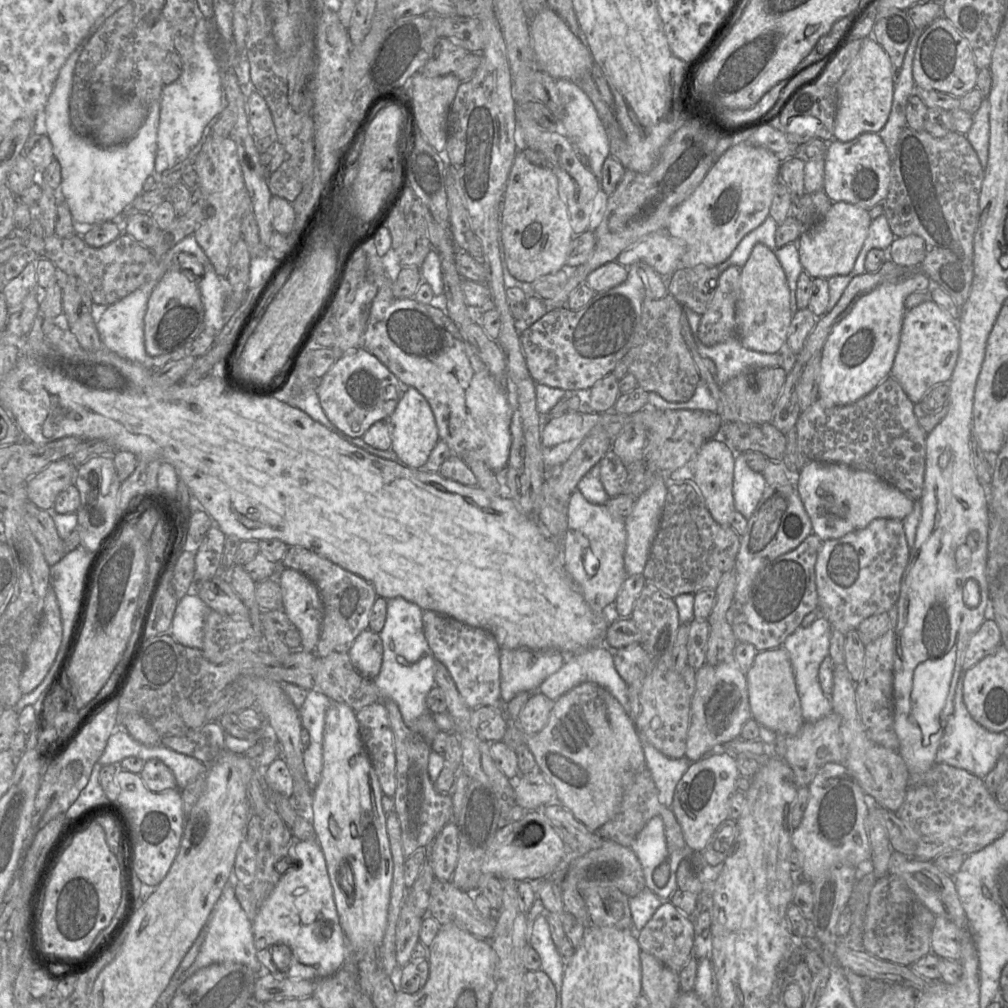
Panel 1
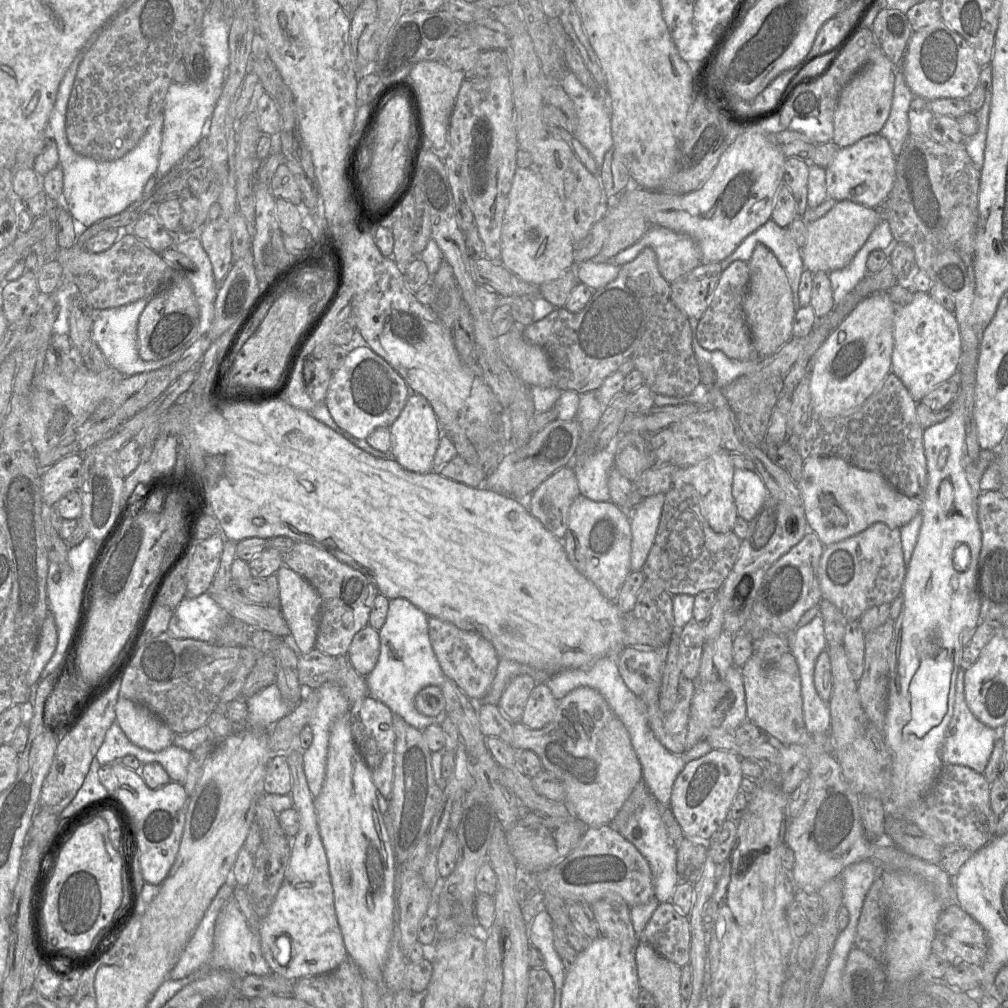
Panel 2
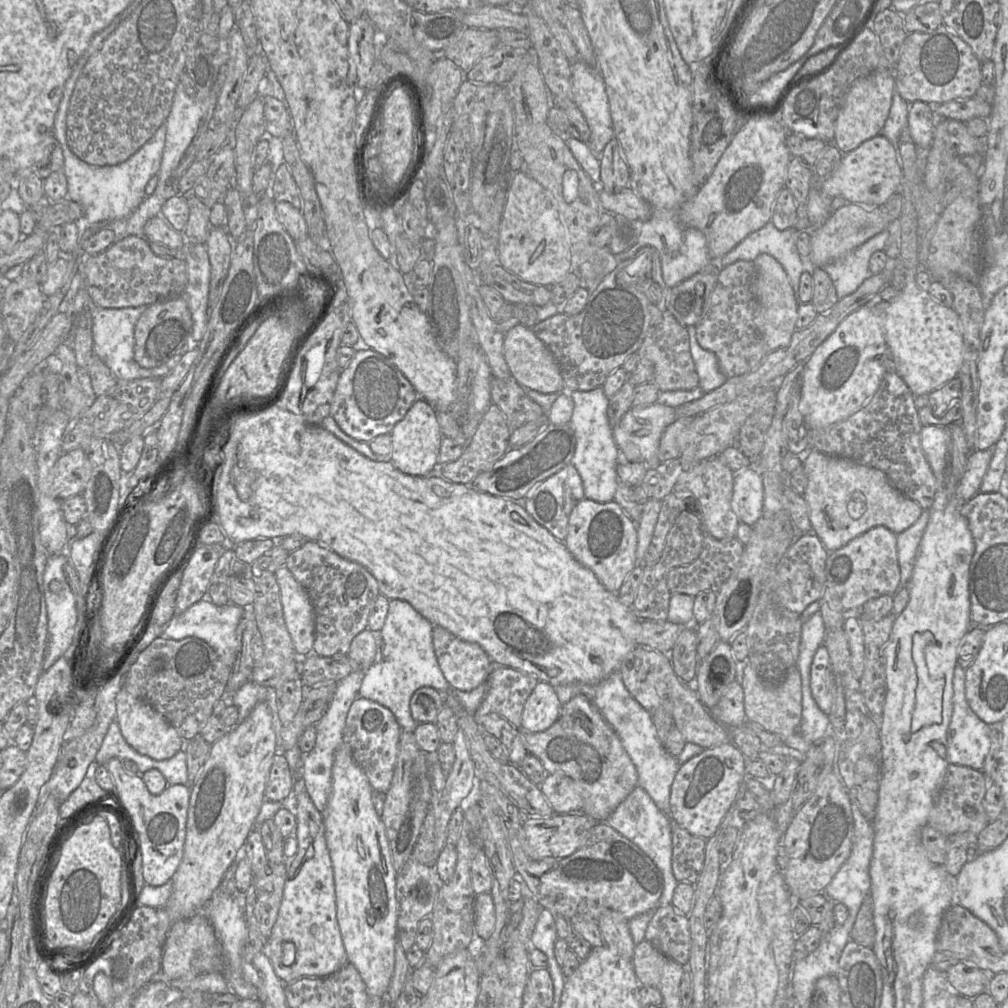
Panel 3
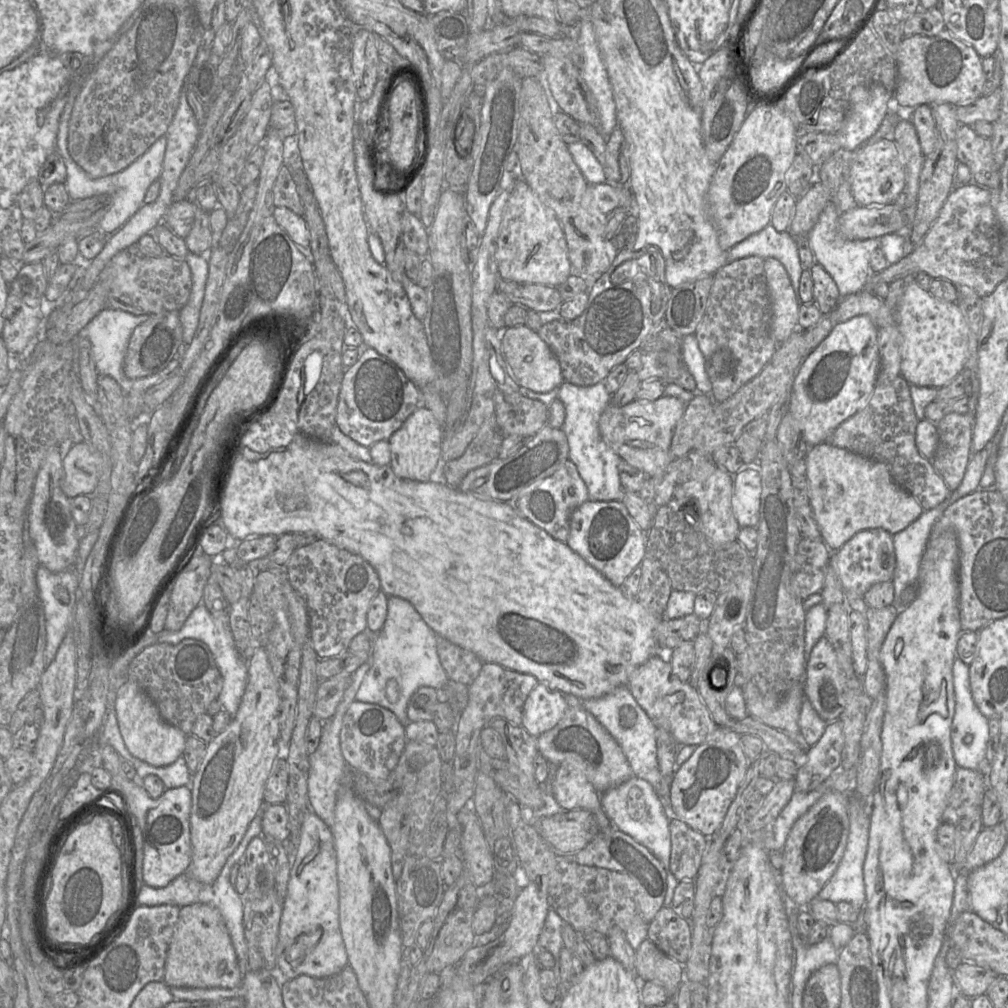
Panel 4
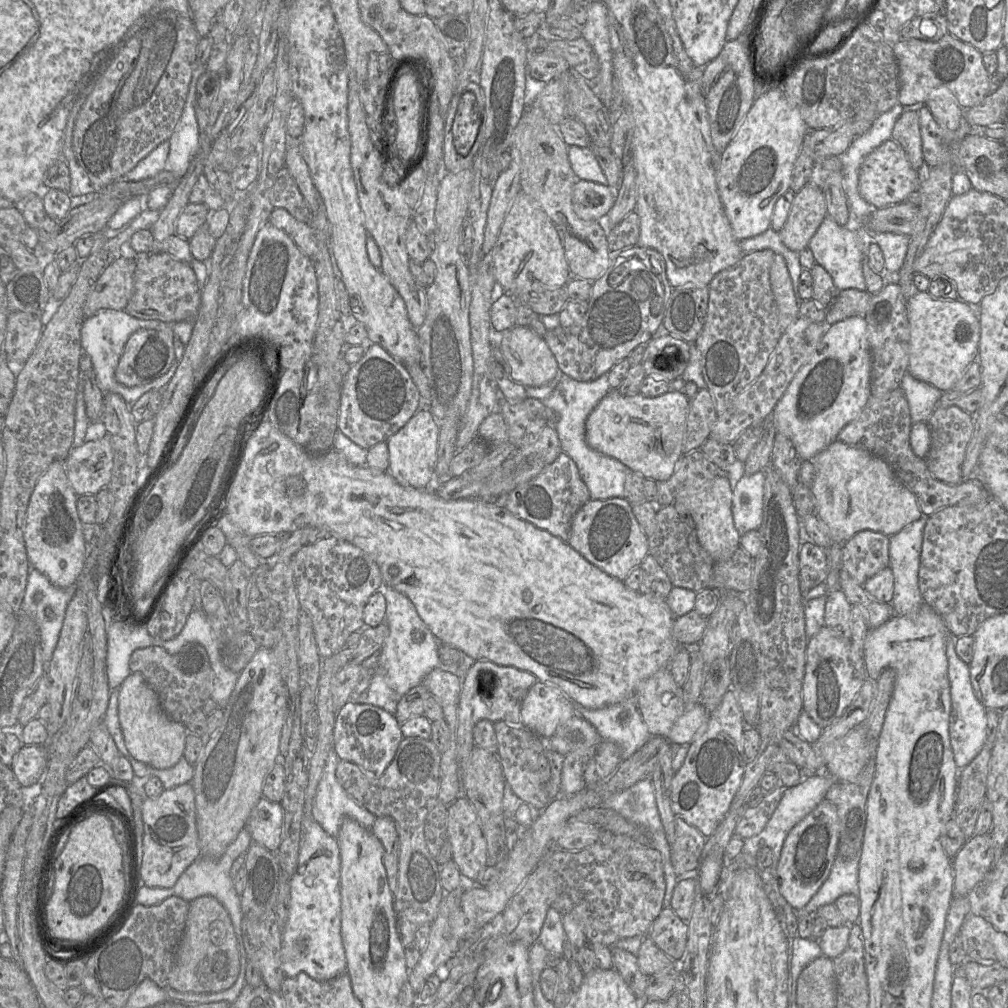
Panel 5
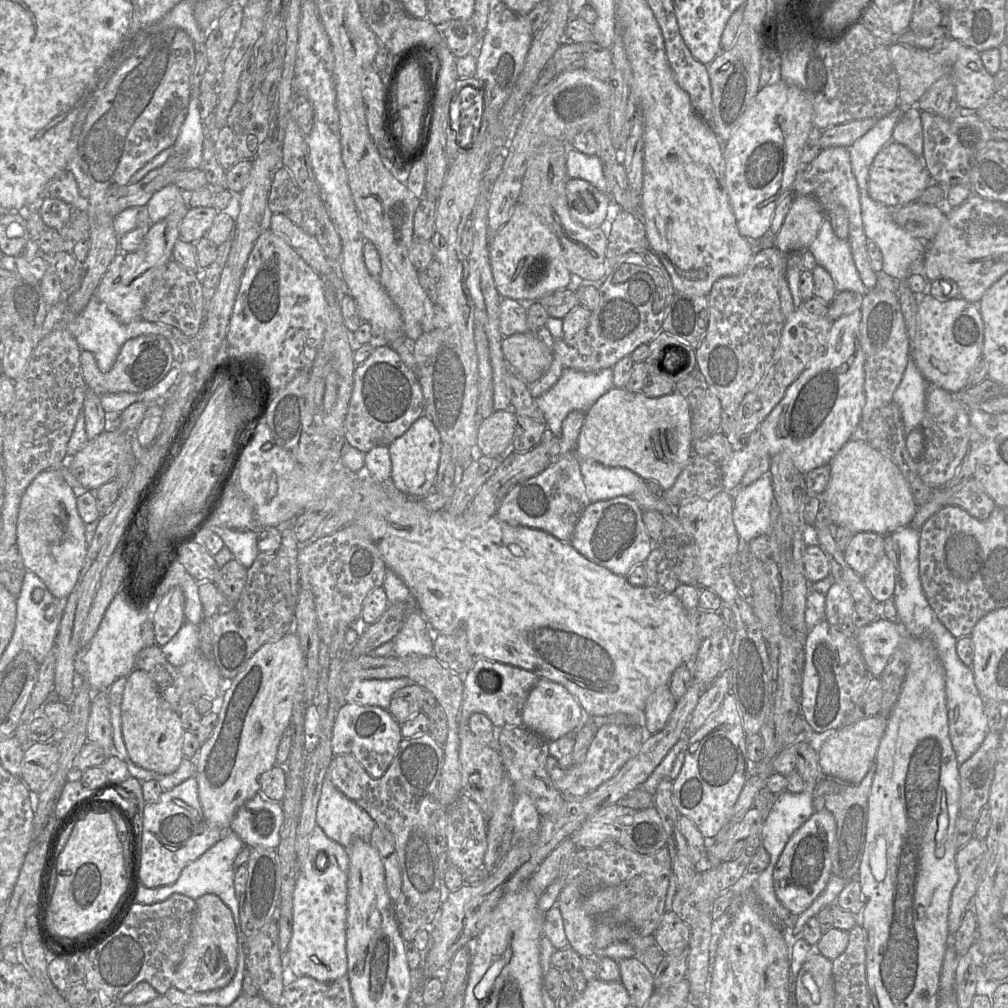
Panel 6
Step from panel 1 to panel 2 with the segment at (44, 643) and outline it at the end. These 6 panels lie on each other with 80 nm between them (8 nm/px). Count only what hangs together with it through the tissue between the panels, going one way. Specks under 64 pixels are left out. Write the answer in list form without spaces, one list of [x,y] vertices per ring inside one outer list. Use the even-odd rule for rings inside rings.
[[[48,605],[48,614],[42,626],[39,643],[36,648],[32,664],[26,674],[26,683],[28,686],[34,688],[37,685],[38,681],[41,679],[41,674],[42,671],[44,670],[44,667],[46,666],[46,664],[48,663],[48,661],[55,652],[57,646],[57,640],[58,640],[58,634],[57,634],[55,619],[53,615],[49,612],[49,605]]]

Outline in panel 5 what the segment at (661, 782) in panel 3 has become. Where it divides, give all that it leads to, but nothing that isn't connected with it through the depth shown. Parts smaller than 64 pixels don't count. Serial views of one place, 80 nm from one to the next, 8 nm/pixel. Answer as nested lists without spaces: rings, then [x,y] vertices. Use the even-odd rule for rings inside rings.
[[[627,699],[600,709],[588,709],[575,701],[574,705],[577,714],[590,722],[596,728],[603,740],[612,741],[620,747],[622,760],[625,760],[633,755],[651,737],[635,699]]]

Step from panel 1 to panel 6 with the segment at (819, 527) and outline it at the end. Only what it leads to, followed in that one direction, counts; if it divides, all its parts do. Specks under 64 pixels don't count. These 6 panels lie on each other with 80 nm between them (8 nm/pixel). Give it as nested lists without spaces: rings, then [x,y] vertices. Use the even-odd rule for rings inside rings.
[[[849,440],[829,462],[830,480],[820,496],[822,505],[829,510],[829,518],[835,526],[844,526],[853,533],[871,531],[879,535],[888,535],[911,524],[918,505],[911,488],[898,466],[885,454],[870,444]]]

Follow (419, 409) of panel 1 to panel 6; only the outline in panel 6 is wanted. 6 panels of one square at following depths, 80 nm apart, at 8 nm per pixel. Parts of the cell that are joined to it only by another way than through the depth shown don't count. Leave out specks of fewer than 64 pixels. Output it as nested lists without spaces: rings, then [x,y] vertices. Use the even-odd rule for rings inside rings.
[[[421,415],[403,435],[389,445],[393,485],[410,497],[426,496],[434,488],[441,446],[439,431],[427,415]]]

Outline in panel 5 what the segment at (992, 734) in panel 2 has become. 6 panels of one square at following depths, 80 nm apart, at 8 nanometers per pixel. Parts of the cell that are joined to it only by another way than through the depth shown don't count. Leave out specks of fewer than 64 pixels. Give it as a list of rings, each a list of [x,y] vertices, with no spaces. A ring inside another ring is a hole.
[[[949,636],[946,643],[947,671],[950,686],[951,711],[949,736],[954,762],[959,770],[967,766],[981,751],[986,738],[986,711],[975,695],[970,679],[969,665],[963,662],[955,651],[955,638]]]

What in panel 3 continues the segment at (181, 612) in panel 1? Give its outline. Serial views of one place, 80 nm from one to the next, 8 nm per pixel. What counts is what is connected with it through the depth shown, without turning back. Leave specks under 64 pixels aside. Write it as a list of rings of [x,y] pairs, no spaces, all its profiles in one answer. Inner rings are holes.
[[[201,599],[183,613],[174,615],[165,626],[161,637],[173,640],[197,637],[210,645],[224,664],[232,667],[237,656],[236,628],[245,615],[245,610],[245,608],[232,603],[216,606],[209,599]]]

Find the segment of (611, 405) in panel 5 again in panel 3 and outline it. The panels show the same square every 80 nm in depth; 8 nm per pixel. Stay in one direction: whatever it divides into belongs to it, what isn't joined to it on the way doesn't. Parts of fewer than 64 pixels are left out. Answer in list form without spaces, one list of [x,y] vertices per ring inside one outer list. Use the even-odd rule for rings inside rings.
[[[653,403],[644,406],[632,406],[612,428],[613,439],[623,457],[630,462],[644,463],[647,467],[655,467],[658,460],[658,447],[665,428],[676,420],[675,408]]]

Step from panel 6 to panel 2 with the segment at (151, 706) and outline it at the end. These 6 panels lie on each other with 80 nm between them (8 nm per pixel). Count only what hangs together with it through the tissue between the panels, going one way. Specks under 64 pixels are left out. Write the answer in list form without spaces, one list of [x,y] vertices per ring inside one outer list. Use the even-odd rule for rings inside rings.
[[[119,697],[115,713],[116,721],[134,745],[160,752],[173,744],[175,733],[145,706]]]

